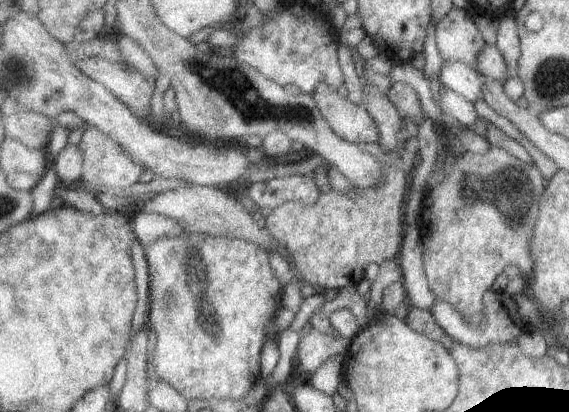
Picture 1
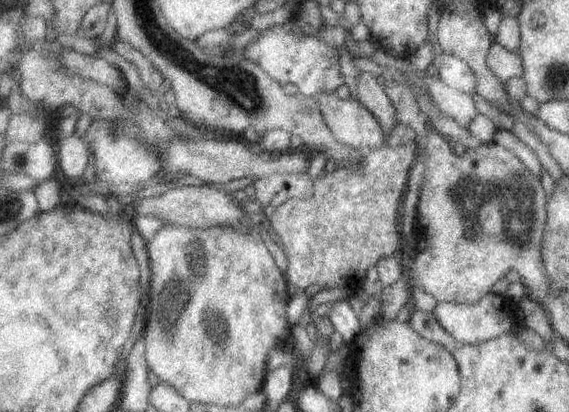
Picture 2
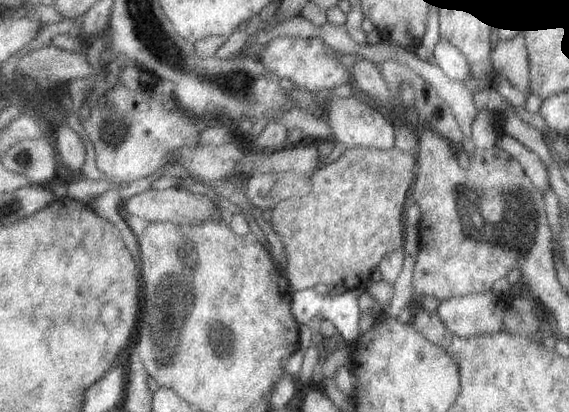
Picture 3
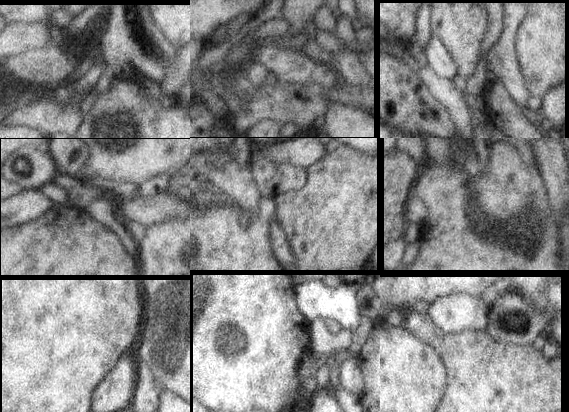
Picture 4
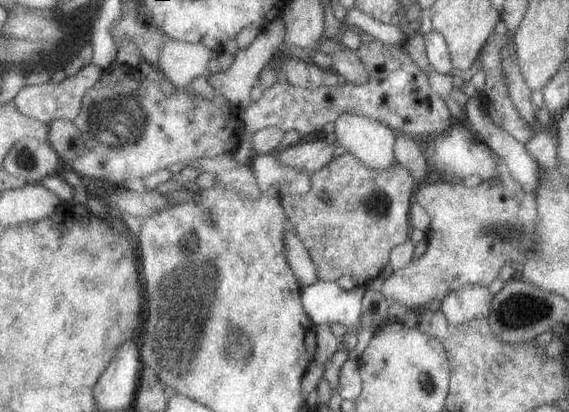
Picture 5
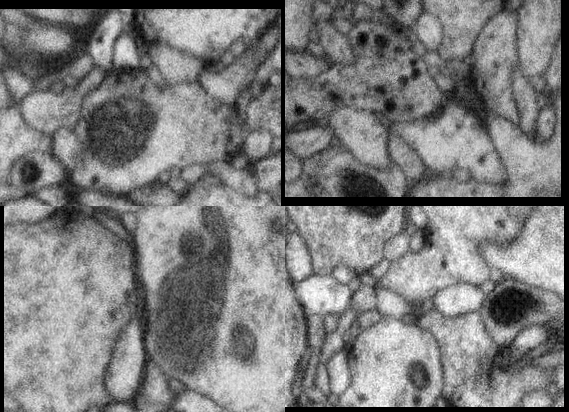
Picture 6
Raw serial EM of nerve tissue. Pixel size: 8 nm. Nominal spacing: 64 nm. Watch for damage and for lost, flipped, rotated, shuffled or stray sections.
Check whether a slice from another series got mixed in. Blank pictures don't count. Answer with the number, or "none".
none

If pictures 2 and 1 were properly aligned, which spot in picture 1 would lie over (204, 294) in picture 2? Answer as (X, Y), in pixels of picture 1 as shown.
(203, 297)

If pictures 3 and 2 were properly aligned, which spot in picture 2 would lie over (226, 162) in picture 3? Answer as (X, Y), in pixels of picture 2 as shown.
(236, 161)

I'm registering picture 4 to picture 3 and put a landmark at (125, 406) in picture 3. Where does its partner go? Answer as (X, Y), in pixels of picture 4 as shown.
(129, 407)

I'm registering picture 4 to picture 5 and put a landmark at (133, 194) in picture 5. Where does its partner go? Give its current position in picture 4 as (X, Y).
(134, 198)

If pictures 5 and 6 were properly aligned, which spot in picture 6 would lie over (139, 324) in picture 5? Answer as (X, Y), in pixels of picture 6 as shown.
(140, 320)

